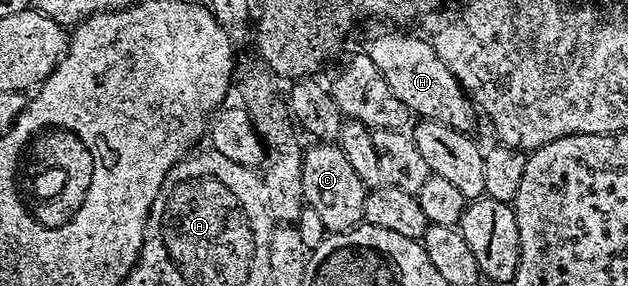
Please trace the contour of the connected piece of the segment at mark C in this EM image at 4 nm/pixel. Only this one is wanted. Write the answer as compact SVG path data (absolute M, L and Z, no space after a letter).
M313 142L310 145L310 148L304 149L301 157L304 203L313 208L315 214L319 214L326 233L348 232L362 223L366 186L336 143Z

